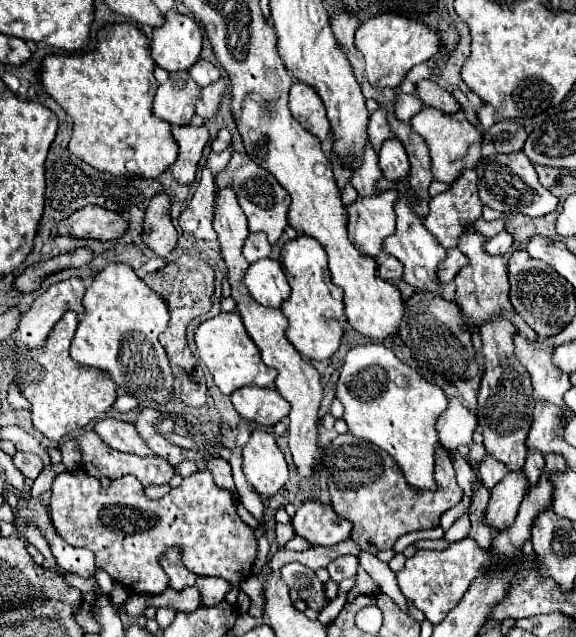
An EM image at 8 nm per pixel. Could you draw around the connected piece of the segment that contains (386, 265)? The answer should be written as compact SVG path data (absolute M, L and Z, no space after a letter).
M380 254L378 258L378 268L380 268L380 276L388 282L396 282L402 278L402 262L398 262L394 256L390 254Z

